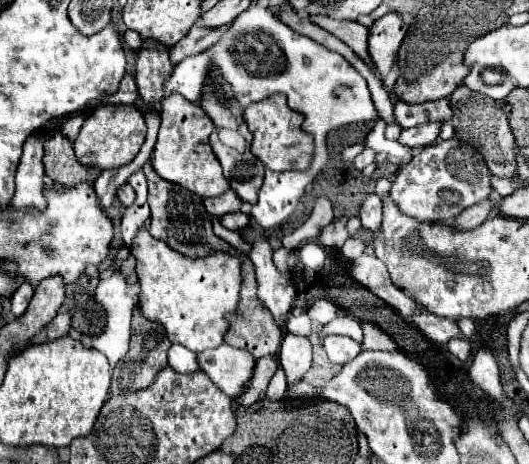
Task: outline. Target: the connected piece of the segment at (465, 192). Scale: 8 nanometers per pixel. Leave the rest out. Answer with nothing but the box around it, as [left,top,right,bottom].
[390,137,490,223]

